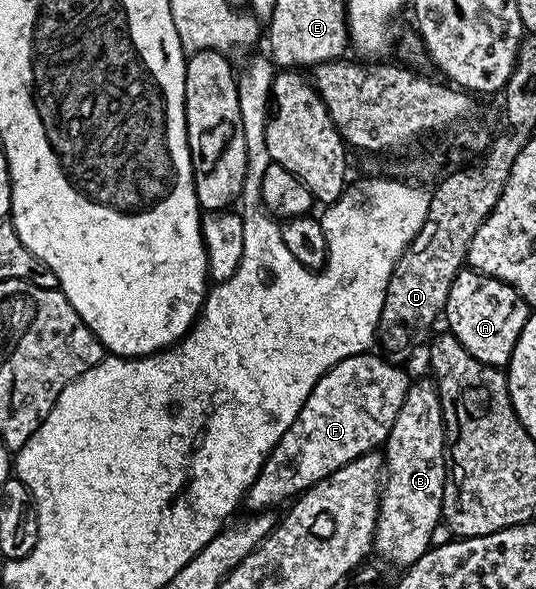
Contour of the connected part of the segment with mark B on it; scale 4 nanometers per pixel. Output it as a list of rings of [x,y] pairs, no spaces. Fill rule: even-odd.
[[[414,379],[409,385],[403,406],[399,406],[399,414],[395,422],[389,427],[389,436],[383,445],[384,476],[381,485],[381,502],[377,506],[377,525],[373,531],[372,551],[378,552],[387,563],[398,564],[398,569],[404,570],[414,564],[423,553],[429,551],[434,543],[433,535],[437,532],[437,524],[439,528],[443,520],[441,507],[445,493],[446,471],[445,419],[439,390],[432,379]]]

